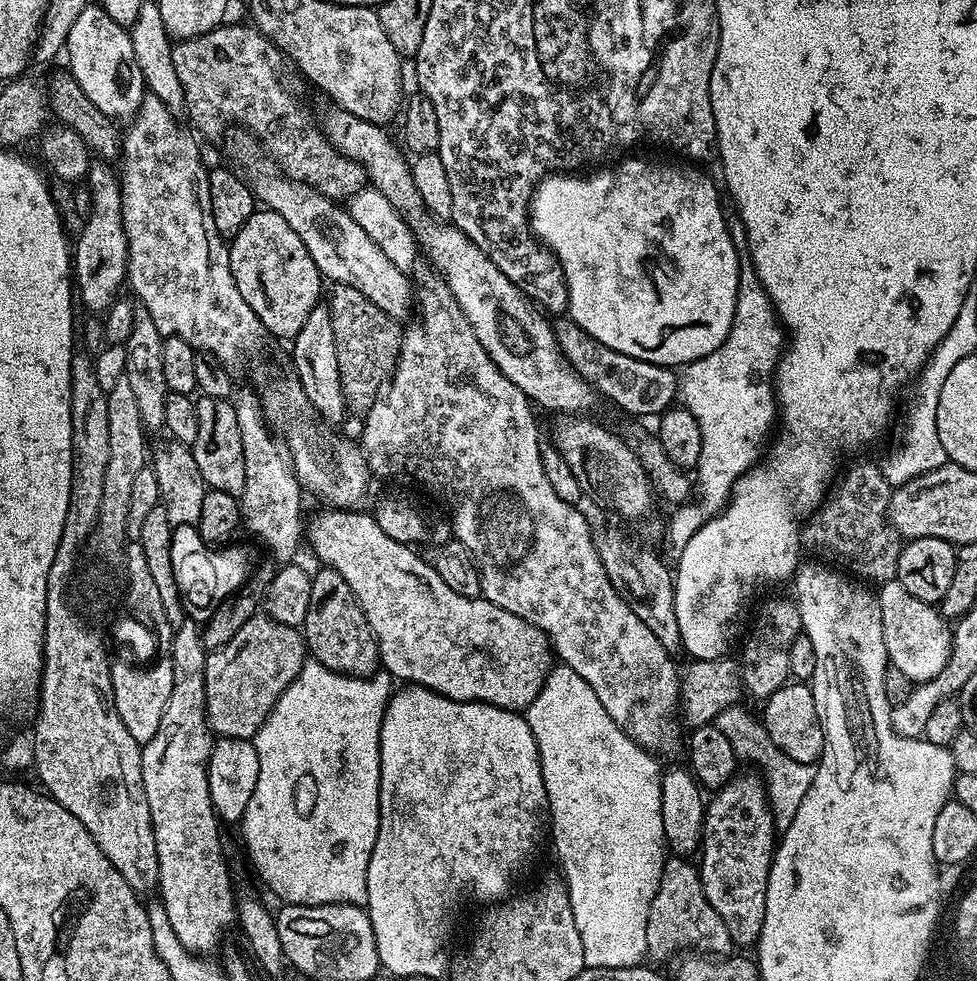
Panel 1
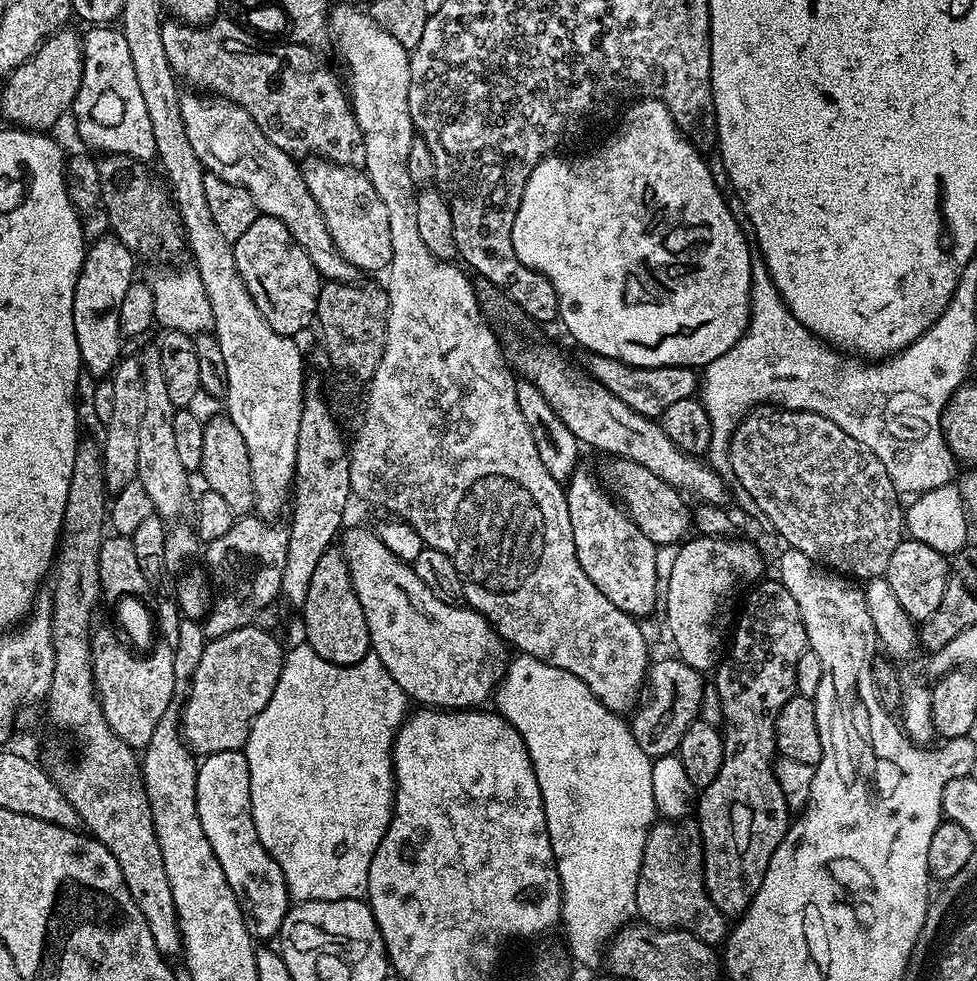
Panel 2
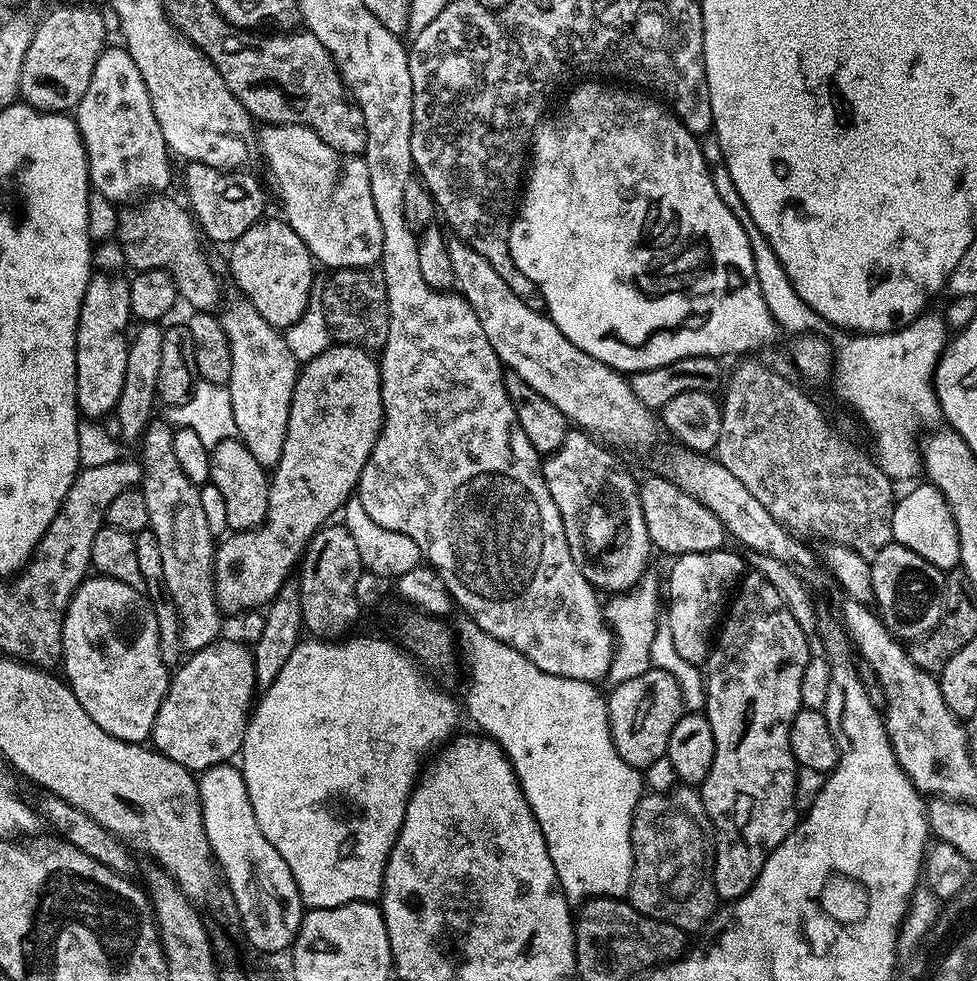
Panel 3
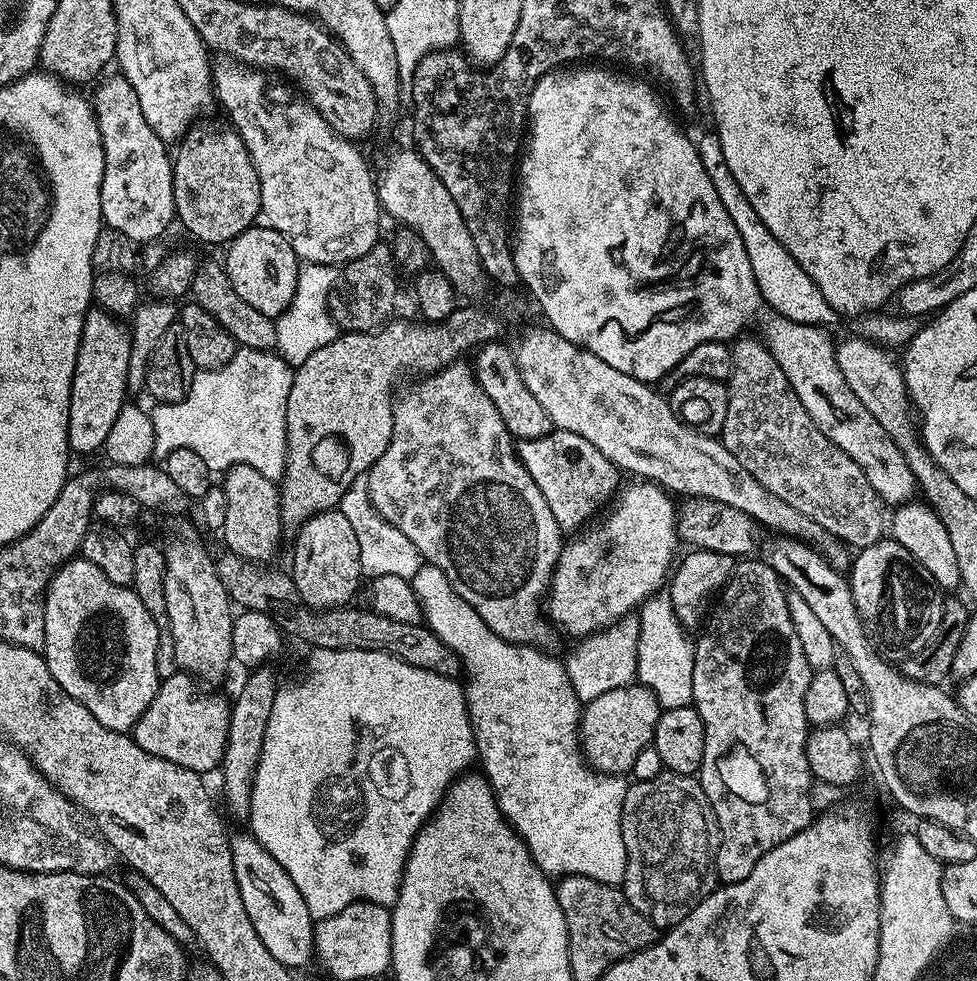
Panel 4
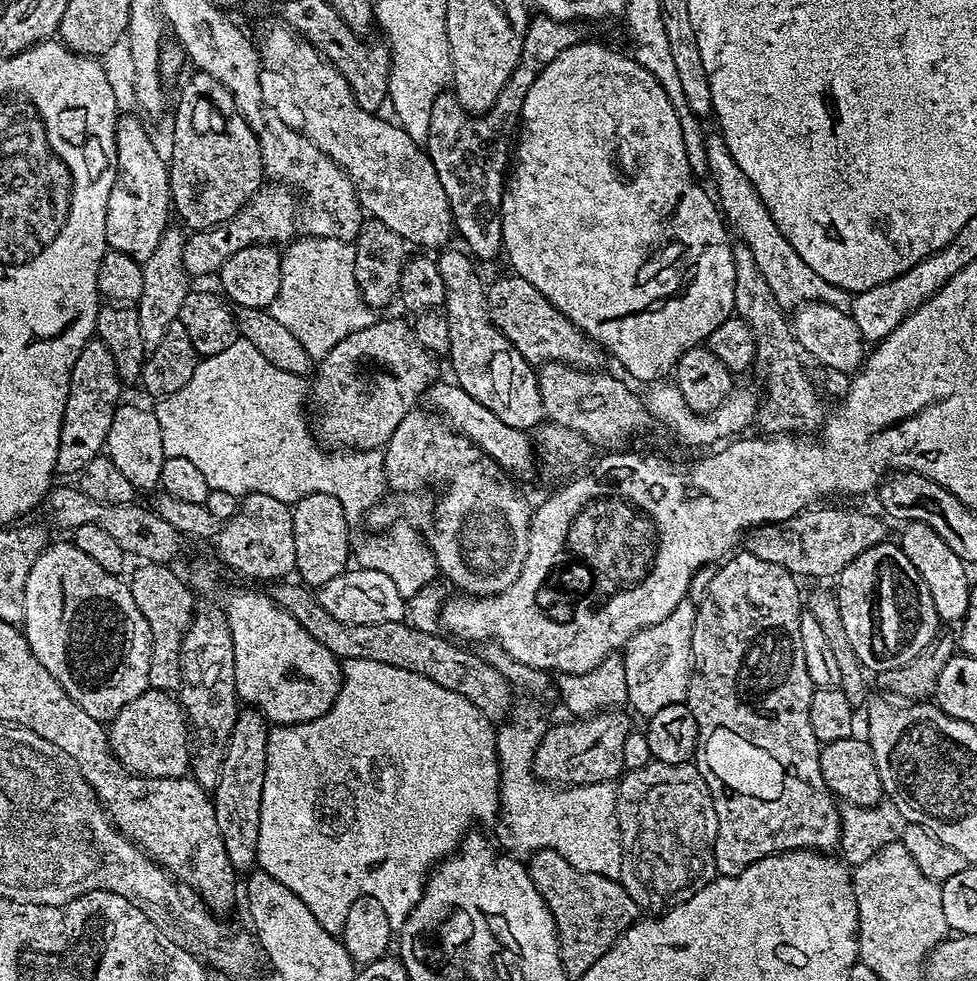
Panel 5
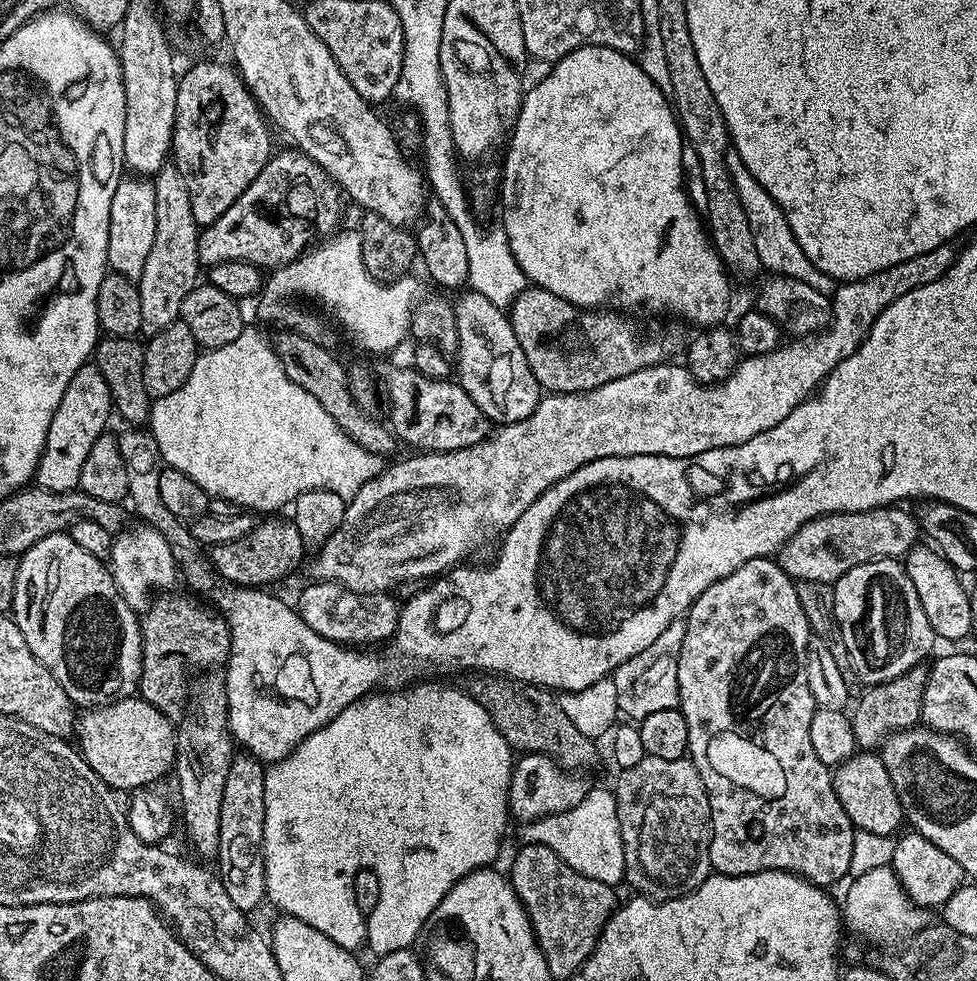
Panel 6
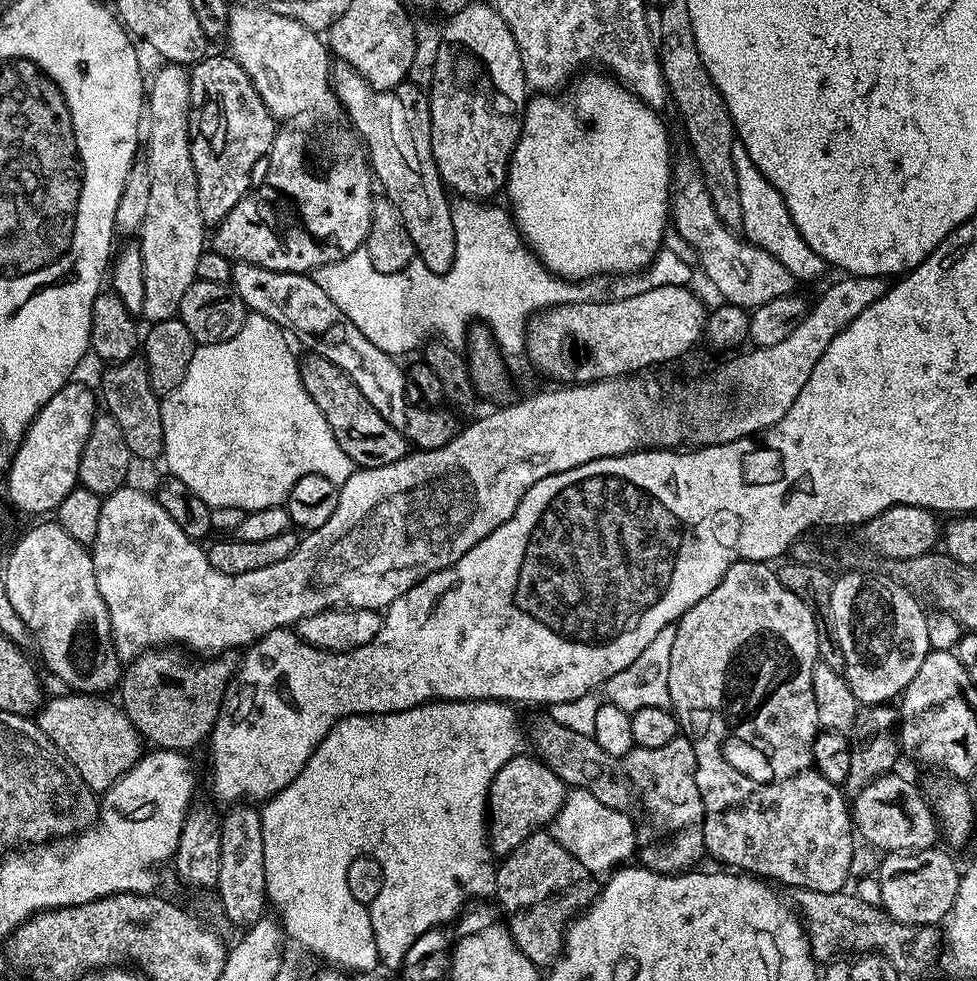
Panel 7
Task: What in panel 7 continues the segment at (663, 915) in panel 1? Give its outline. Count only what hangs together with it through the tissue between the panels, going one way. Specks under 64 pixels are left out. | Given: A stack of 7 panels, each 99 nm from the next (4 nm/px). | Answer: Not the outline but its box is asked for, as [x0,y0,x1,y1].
[622,734,705,874]

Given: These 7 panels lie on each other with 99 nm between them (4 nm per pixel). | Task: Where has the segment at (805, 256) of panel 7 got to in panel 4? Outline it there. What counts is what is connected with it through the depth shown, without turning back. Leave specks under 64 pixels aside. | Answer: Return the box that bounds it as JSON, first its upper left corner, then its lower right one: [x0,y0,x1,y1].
[695,130,834,326]

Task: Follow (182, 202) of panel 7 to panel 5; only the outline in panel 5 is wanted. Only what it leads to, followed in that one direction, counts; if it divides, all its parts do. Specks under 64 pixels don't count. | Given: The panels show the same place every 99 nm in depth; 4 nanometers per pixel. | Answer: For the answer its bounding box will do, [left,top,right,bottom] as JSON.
[138,226,190,346]

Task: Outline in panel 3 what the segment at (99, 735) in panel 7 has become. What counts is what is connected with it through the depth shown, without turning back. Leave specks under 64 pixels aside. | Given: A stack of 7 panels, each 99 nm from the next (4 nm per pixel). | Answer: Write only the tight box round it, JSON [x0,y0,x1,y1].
[151,638,258,774]

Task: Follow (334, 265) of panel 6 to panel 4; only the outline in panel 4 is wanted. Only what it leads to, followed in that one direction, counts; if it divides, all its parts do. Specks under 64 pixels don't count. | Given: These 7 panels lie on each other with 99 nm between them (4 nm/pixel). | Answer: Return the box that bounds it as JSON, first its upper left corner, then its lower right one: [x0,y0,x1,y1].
[275,263,338,370]

